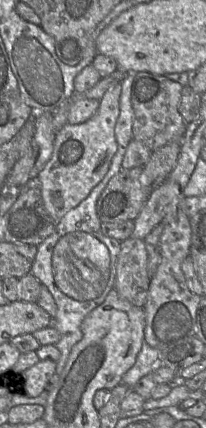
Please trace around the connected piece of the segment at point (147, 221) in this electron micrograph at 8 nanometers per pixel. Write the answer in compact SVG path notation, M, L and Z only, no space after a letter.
M168 180L155 187L141 212L134 219L135 228L132 237L144 240L163 221L170 203L179 195L179 186Z

